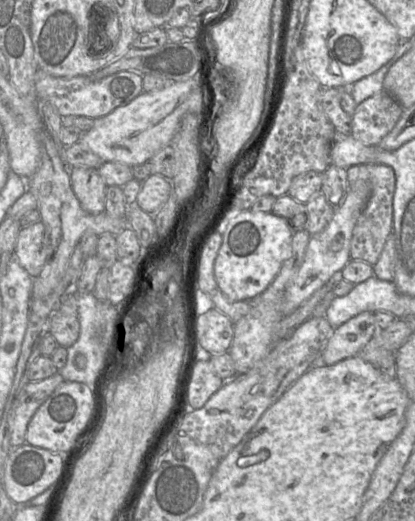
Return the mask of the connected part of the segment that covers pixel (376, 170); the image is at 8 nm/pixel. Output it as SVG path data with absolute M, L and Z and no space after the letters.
M383 164L355 165L347 169L347 172L349 184L361 179L369 182L371 186L371 196L353 229L350 258L373 266L379 260L388 237L393 233L393 198L396 176L390 166Z

